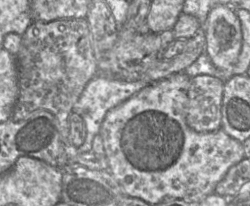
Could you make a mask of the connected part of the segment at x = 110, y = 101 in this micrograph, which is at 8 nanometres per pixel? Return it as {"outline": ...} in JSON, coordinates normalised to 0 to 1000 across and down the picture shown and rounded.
{"outline":[[[392,369],[340,417],[288,549],[328,568],[344,612],[336,694],[308,714],[308,743],[368,733],[368,689],[396,636],[436,534],[524,476],[576,422],[572,393],[508,398]]]}

